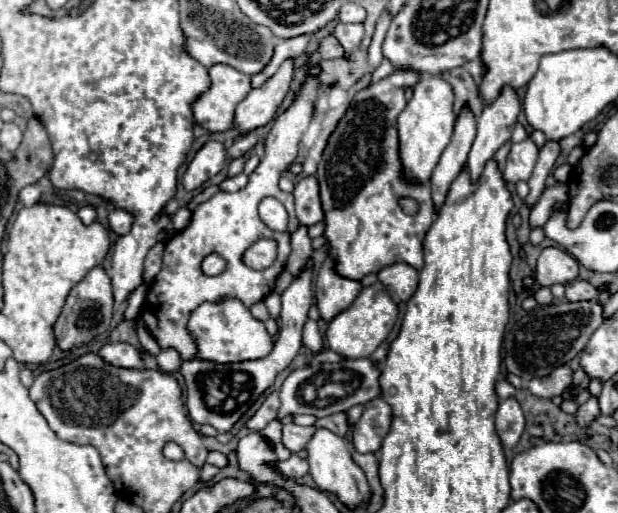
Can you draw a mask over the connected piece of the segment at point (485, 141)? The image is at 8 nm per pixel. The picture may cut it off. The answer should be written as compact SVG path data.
M504 88L504 92L484 108L482 116L476 120L476 140L468 154L466 168L470 172L470 180L478 180L486 162L502 148L516 126L516 118L520 114L520 100L512 88Z

